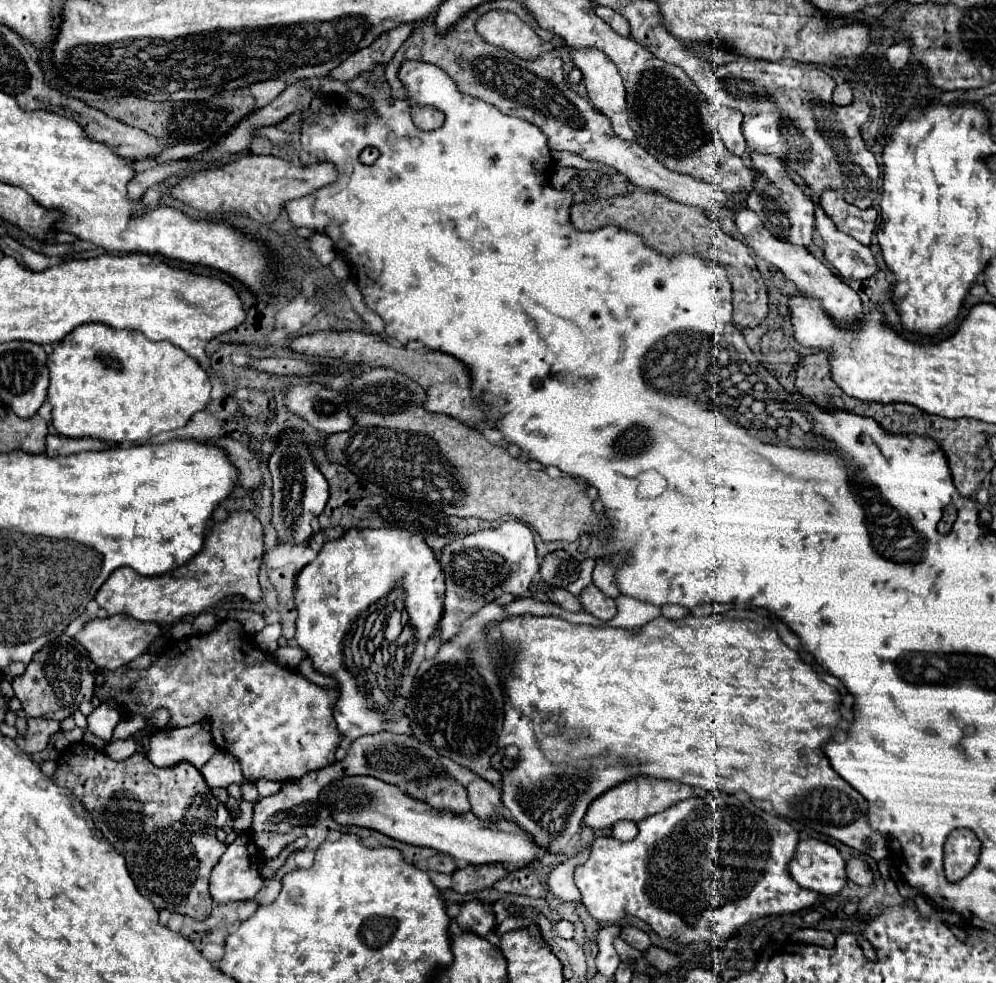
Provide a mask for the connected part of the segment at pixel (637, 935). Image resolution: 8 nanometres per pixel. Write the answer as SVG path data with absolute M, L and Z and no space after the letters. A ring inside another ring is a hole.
M624 926L620 936L622 936L630 946L636 946L636 950L640 950L640 952L646 952L646 950L650 948L650 944L652 944L652 942L650 942L650 936L648 936L646 932L634 928L634 926Z

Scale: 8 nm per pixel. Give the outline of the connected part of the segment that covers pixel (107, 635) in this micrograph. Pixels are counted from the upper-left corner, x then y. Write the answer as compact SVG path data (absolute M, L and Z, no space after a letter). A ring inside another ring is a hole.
M108 616L104 620L96 618L90 624L84 626L84 630L76 636L76 640L88 650L90 658L104 670L116 670L120 666L126 666L134 658L142 656L154 640L162 634L162 628L152 622L140 622L132 616Z

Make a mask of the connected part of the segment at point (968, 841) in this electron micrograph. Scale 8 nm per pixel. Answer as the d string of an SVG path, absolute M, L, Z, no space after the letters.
M972 830L950 832L944 846L944 870L948 880L964 878L976 864L980 852L980 840Z

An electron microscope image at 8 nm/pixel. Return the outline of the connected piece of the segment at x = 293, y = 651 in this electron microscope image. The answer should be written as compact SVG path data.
M290 645L279 647L273 655L280 665L289 668L297 667L307 657L306 653L299 646Z

